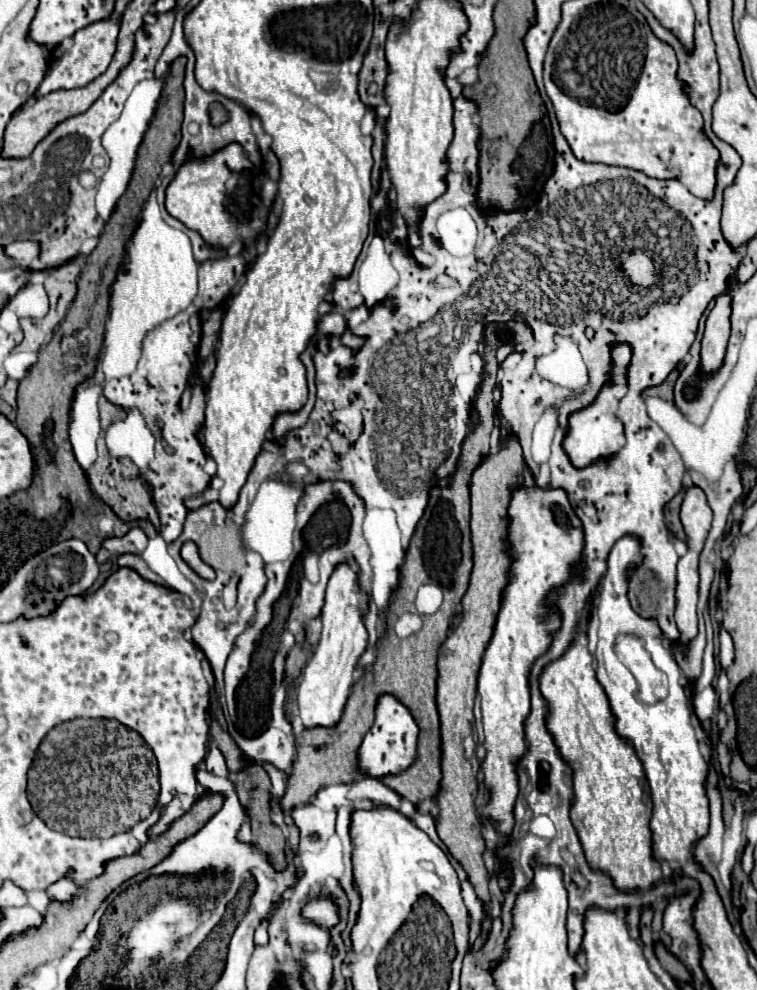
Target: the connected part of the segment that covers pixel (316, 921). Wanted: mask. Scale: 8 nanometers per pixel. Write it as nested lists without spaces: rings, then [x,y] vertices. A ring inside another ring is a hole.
[[[328,894],[310,896],[302,906],[302,918],[324,930],[332,930],[340,922],[338,906],[336,906],[334,898]]]

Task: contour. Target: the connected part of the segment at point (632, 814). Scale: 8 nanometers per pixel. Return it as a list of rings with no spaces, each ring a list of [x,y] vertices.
[[[586,624],[580,626],[572,644],[562,652],[562,656],[544,666],[540,674],[540,692],[548,706],[546,730],[552,736],[554,746],[558,748],[558,756],[572,768],[574,800],[570,806],[570,818],[578,830],[588,862],[592,862],[592,866],[600,870],[608,870],[608,876],[616,882],[616,888],[620,890],[646,890],[658,884],[662,880],[662,870],[660,862],[652,856],[652,800],[648,782],[644,776],[642,762],[634,752],[634,746],[616,732],[616,716],[610,710],[610,702],[604,694],[604,688],[596,680],[594,656],[588,650]]]

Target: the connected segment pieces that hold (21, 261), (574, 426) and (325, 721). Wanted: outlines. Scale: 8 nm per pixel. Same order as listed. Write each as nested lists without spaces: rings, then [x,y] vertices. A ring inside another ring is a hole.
[[[10,242],[4,246],[4,254],[16,264],[16,266],[22,266],[22,268],[30,268],[30,264],[34,260],[38,260],[38,254],[40,254],[40,246],[36,242]]]
[[[628,342],[612,344],[610,346],[610,360],[612,360],[612,364],[610,364],[610,380],[600,388],[596,400],[590,406],[586,406],[582,410],[576,410],[576,412],[572,412],[568,416],[568,430],[566,430],[566,436],[562,440],[562,448],[568,454],[572,466],[578,468],[578,470],[592,466],[598,460],[612,458],[614,454],[620,452],[620,448],[626,442],[626,438],[624,438],[624,424],[618,418],[616,410],[618,410],[620,398],[628,392],[626,372],[628,372],[630,360],[632,360],[630,344]]]
[[[342,564],[334,570],[328,588],[326,588],[326,604],[322,608],[322,632],[320,632],[320,640],[312,652],[312,658],[308,660],[306,668],[302,670],[300,676],[300,686],[296,692],[296,712],[298,718],[302,722],[302,728],[334,728],[344,712],[346,700],[350,696],[350,688],[354,684],[356,678],[356,658],[360,658],[360,654],[366,650],[368,644],[368,632],[364,628],[364,612],[366,612],[366,594],[360,590],[360,584],[356,582],[356,572],[352,570],[352,566]]]

